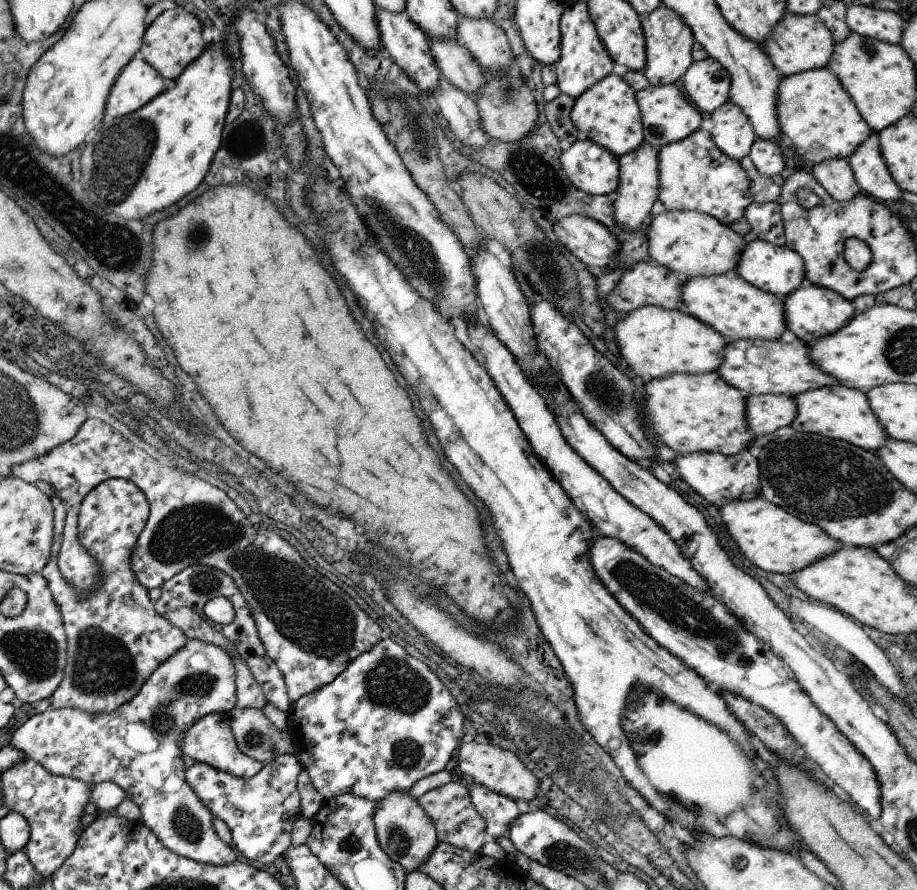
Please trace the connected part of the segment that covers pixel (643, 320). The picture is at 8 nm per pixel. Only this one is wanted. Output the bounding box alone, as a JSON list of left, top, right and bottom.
[614,306,728,378]

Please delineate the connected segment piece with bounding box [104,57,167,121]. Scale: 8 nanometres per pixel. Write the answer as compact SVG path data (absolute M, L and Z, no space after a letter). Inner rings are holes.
M132 57L111 88L104 119L114 120L132 114L166 90L162 75L151 63Z

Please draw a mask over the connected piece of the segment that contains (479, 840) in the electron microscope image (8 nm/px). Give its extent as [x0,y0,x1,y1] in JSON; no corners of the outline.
[418,781,488,852]

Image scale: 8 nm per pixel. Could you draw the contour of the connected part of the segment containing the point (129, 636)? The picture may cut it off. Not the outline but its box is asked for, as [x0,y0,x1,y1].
[41,478,188,714]

